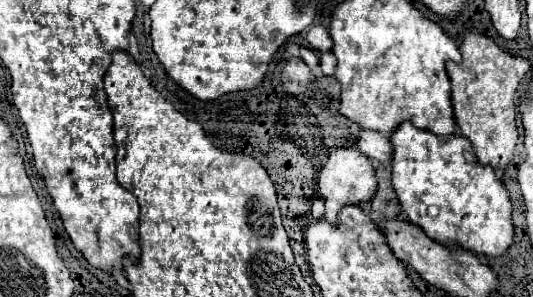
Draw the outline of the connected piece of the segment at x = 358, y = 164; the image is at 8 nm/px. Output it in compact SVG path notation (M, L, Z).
M336 148L330 156L326 166L320 172L318 178L318 194L326 202L326 214L328 220L336 222L336 216L342 206L346 204L358 204L364 200L370 200L376 192L376 176L374 176L374 162L368 160L362 152L356 148Z

